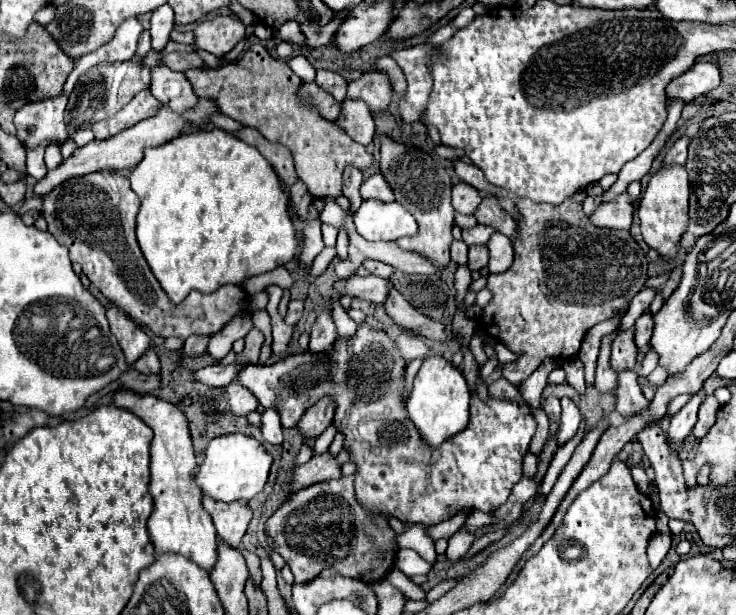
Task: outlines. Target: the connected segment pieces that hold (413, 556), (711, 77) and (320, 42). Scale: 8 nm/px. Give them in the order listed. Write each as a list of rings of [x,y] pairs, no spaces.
[[[402,548],[398,550],[398,556],[396,556],[396,568],[406,576],[416,576],[416,574],[428,574],[432,566],[426,560],[422,560],[416,552]]]
[[[696,62],[688,72],[678,76],[666,86],[668,100],[680,100],[684,104],[694,102],[698,96],[708,94],[720,84],[720,70],[712,62]]]
[[[340,12],[332,22],[328,22],[326,26],[312,26],[312,24],[300,24],[300,32],[304,34],[306,38],[306,46],[308,48],[318,48],[318,46],[324,46],[328,42],[332,42],[340,22],[344,20],[346,12]]]

